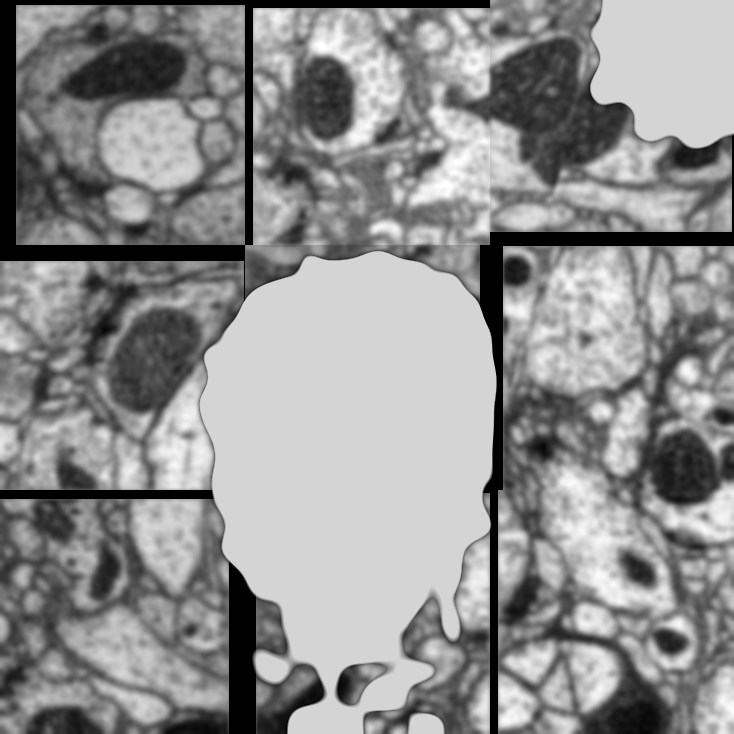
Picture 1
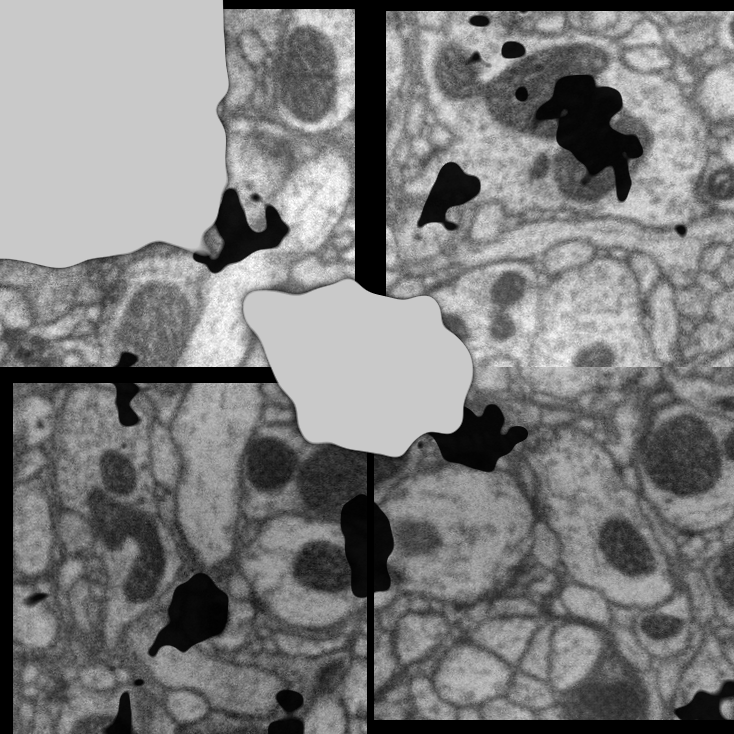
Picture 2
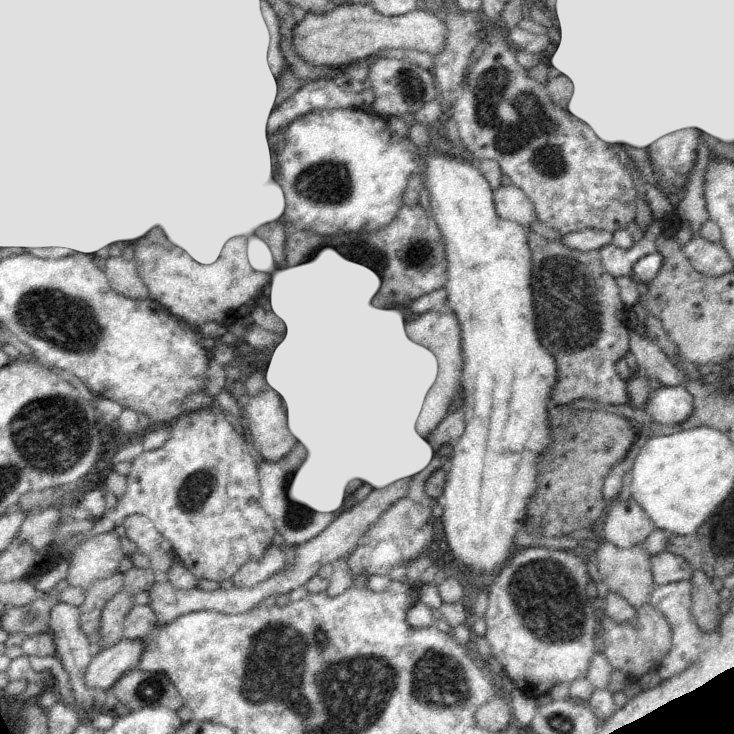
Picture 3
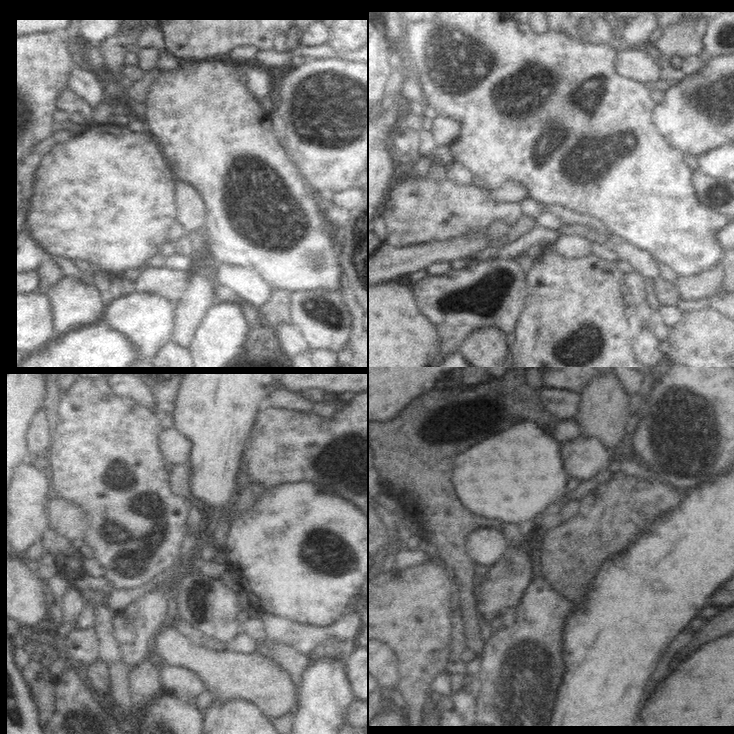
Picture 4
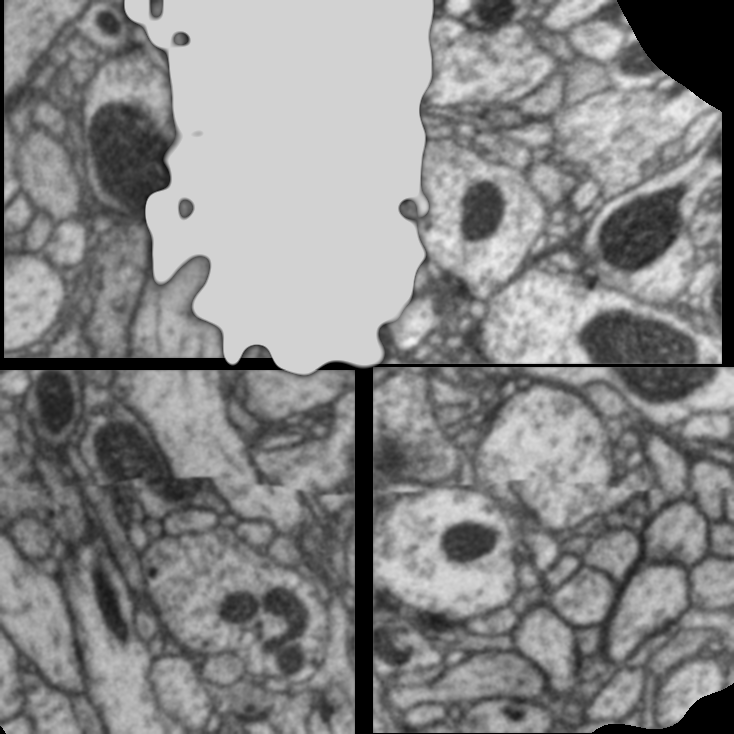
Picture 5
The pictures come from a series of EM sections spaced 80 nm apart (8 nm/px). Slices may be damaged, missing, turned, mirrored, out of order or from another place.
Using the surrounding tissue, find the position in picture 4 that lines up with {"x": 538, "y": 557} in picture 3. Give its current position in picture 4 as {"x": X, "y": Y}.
{"x": 675, "y": 478}

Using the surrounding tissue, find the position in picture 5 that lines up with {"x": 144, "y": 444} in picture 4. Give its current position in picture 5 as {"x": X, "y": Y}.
{"x": 228, "y": 559}

